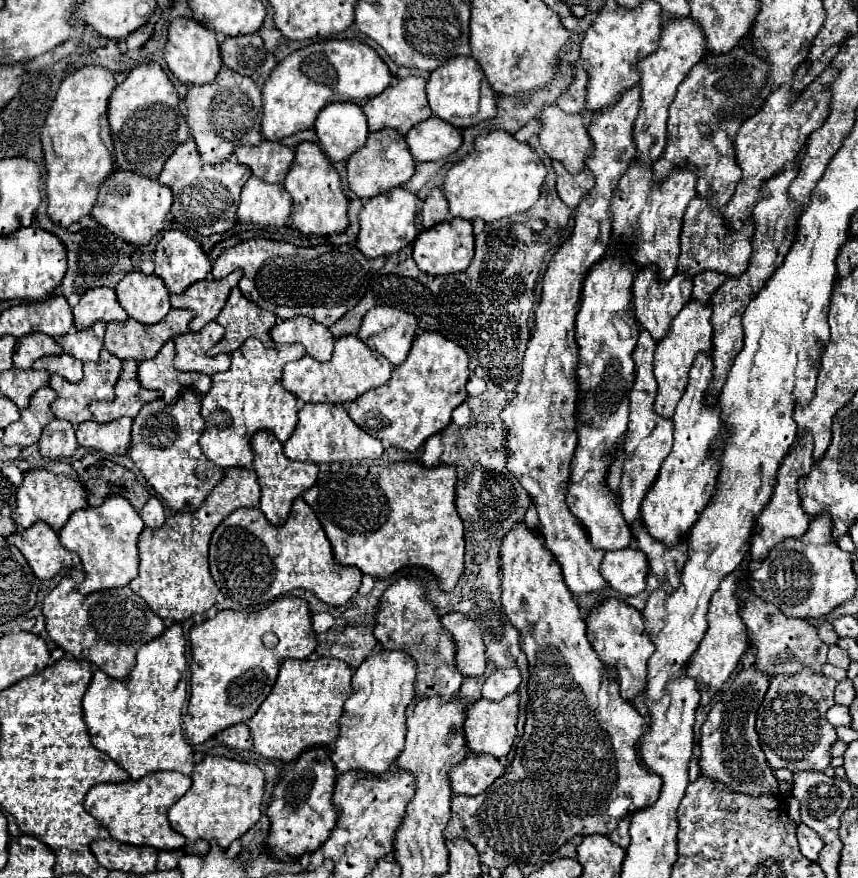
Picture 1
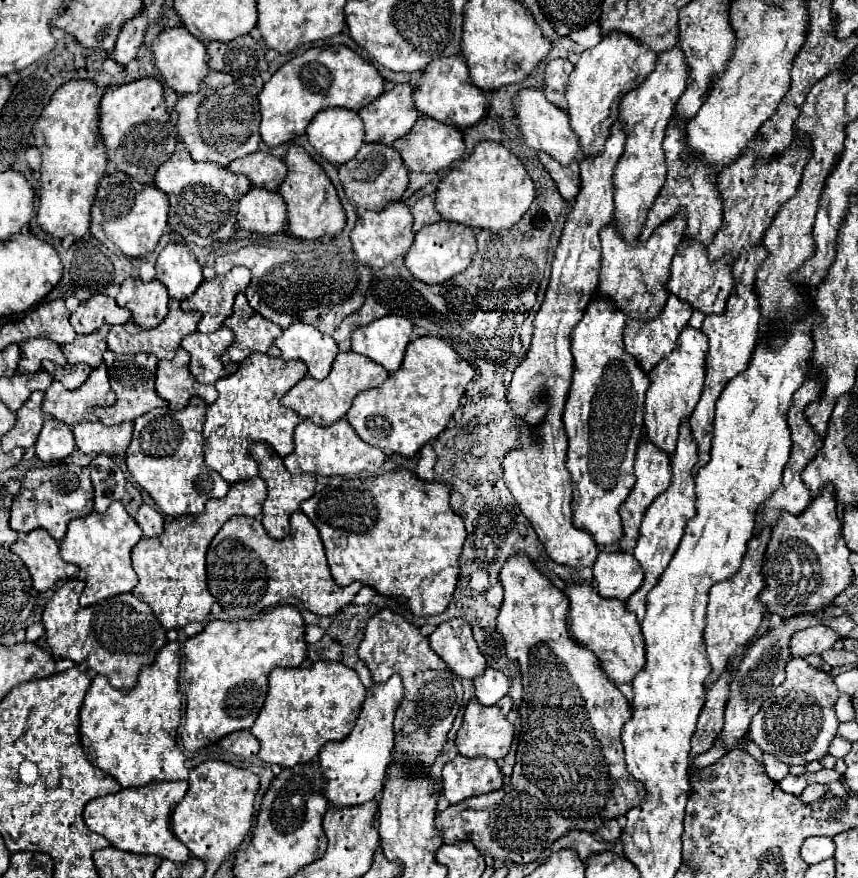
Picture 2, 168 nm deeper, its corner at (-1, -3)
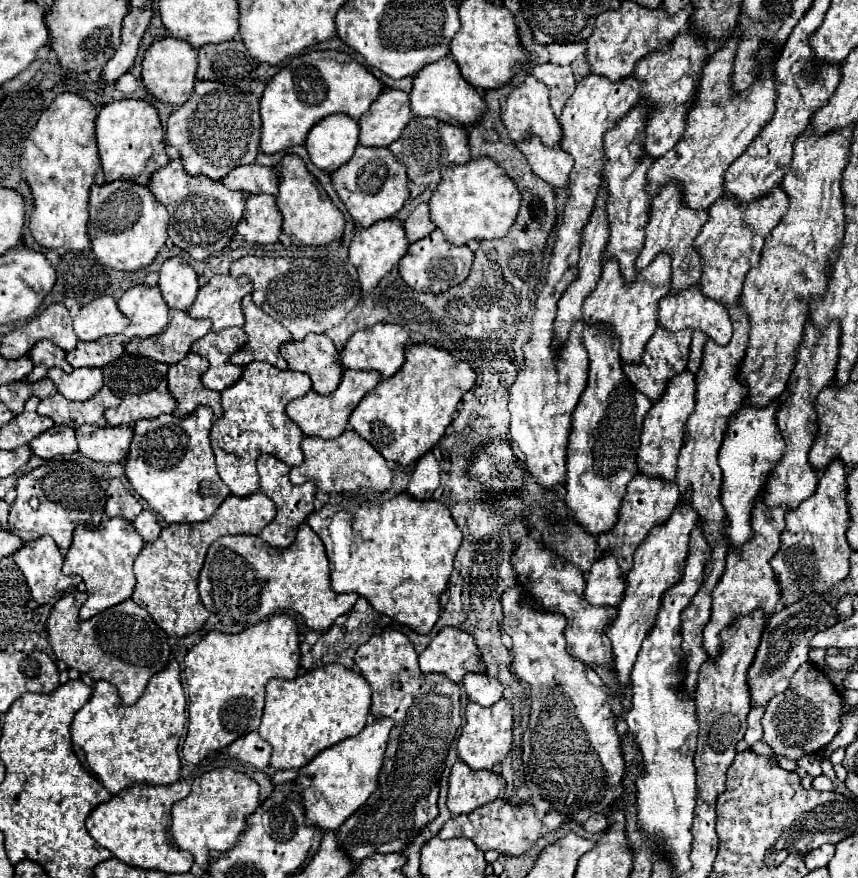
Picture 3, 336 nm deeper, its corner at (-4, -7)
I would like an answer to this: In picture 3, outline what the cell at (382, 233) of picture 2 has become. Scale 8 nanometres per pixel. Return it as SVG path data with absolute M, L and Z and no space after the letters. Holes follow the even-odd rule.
M398 218L380 220L368 228L360 228L350 244L350 262L358 270L358 282L362 292L372 292L374 286L400 262L400 258L408 252L410 242L404 232L404 222Z

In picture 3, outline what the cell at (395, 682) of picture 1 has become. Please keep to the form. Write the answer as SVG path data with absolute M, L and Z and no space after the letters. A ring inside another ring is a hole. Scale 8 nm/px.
M374 718L374 722L368 724L356 738L348 738L326 748L300 770L300 776L294 782L298 792L304 796L304 808L312 824L324 830L336 830L360 806L364 806L368 796L378 788L378 776L384 764L384 752L392 726L390 718Z

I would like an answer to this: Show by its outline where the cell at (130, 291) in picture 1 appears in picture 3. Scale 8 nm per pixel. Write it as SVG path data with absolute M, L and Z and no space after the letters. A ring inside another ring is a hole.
M132 286L118 300L118 308L130 320L124 336L150 338L160 334L168 324L168 306L158 286Z

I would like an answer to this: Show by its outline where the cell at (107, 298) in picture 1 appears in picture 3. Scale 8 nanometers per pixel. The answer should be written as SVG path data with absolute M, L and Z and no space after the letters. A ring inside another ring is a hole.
M100 296L82 306L74 318L74 332L80 340L92 342L108 334L120 334L128 326L128 318L120 312L112 296Z

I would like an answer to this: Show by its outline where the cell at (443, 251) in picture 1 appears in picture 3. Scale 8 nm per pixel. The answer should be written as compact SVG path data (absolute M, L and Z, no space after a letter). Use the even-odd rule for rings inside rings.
M436 228L432 234L428 234L426 238L414 242L406 256L400 260L398 268L400 268L400 276L418 292L444 292L460 282L466 280L466 276L470 274L474 262L474 252L468 246L454 246L450 242L446 242L446 238L442 236L442 232Z

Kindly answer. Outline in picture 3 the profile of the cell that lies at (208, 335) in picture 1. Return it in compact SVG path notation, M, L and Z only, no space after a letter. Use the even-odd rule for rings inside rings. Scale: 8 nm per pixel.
M226 328L220 332L208 332L204 338L192 344L192 352L208 360L208 370L202 374L202 382L210 390L222 392L236 384L242 376L242 366L230 362L230 354L242 348L246 334L242 328Z

